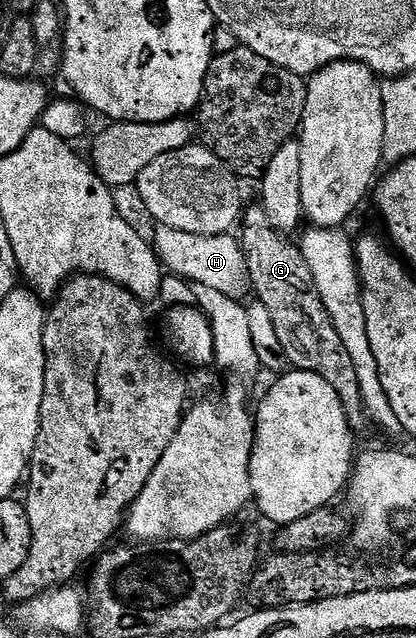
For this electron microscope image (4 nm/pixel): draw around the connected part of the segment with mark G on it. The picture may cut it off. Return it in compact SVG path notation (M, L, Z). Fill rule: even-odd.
M260 205L244 208L240 231L239 242L244 248L249 282L252 290L257 290L255 299L262 303L264 314L269 314L273 335L289 362L288 366L294 371L306 371L323 377L323 381L335 389L339 401L343 401L349 426L360 429L367 423L367 416L361 397L359 373L355 373L355 364L343 346L339 333L335 333L331 325L331 317L319 297L317 286L313 284L311 269L307 269L303 261L300 246L294 240L292 243L288 234L277 231L269 224L267 213Z

